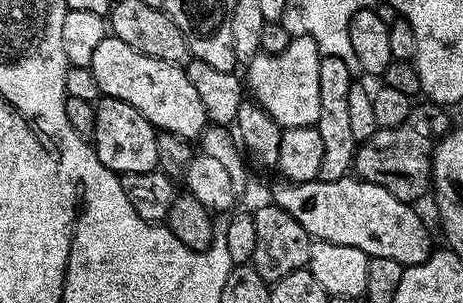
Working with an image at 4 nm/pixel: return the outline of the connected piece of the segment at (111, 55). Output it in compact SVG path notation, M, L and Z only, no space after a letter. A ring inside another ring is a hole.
M109 35L101 39L97 52L93 55L93 63L89 66L93 71L93 79L97 79L97 87L104 97L121 99L121 103L129 103L156 130L172 133L184 139L199 139L209 122L205 115L205 107L193 83L189 83L186 68L181 65L170 65L165 59L153 59Z

